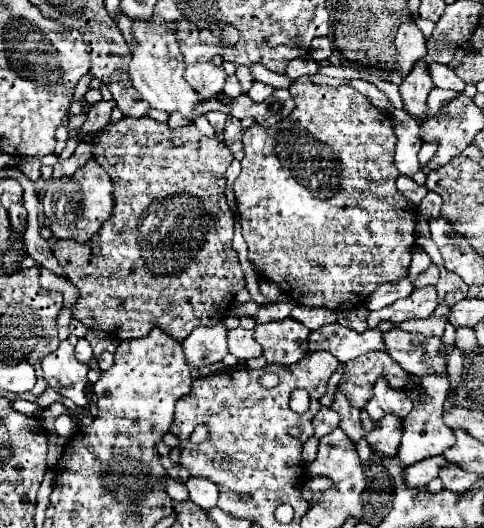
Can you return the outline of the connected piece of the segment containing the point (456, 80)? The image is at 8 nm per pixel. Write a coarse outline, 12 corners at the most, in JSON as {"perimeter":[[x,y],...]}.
{"perimeter":[[431,62],[437,88],[463,92],[465,82],[447,64]]}

